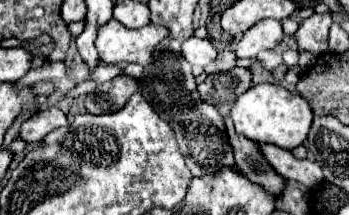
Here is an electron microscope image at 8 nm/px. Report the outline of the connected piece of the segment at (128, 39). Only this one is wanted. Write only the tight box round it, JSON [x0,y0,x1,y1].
[94,18,168,66]

